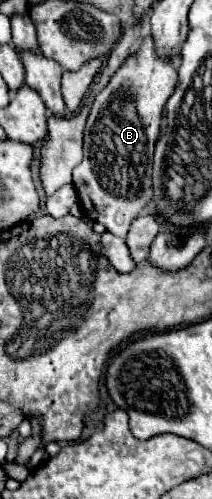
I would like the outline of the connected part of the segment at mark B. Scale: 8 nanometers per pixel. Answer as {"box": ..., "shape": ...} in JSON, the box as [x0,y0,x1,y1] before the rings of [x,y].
{"box":[73,35,177,237],"shape":[[[151,35],[139,39],[135,53],[131,53],[125,63],[117,69],[117,73],[109,79],[109,83],[95,95],[91,103],[91,111],[85,125],[83,139],[83,161],[73,169],[73,185],[79,195],[79,205],[83,213],[105,225],[105,229],[117,237],[125,237],[129,225],[135,217],[139,217],[141,209],[151,201],[151,163],[153,163],[153,147],[159,137],[161,115],[167,99],[171,97],[177,85],[177,67],[175,59],[157,55],[155,43]]]}

